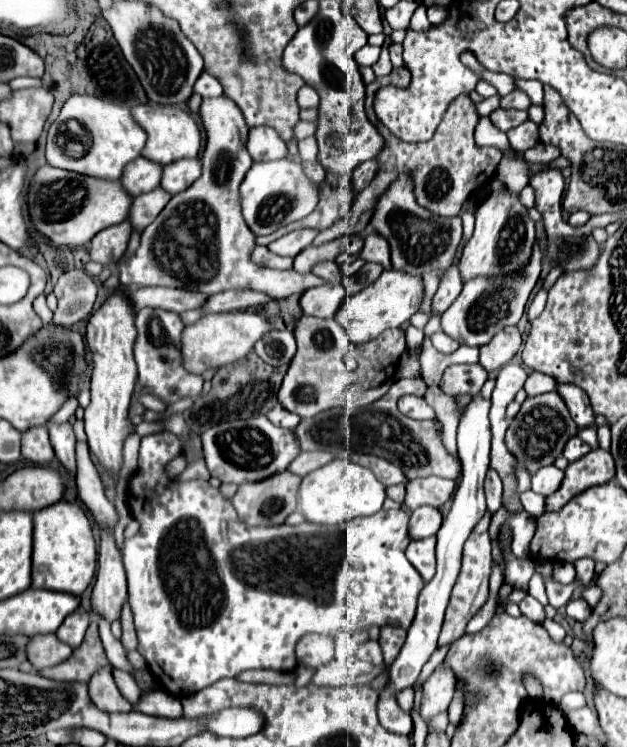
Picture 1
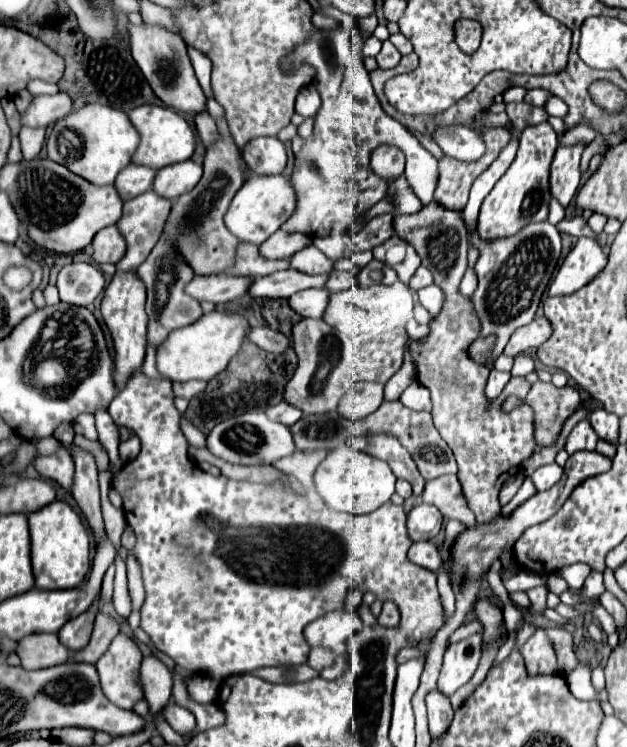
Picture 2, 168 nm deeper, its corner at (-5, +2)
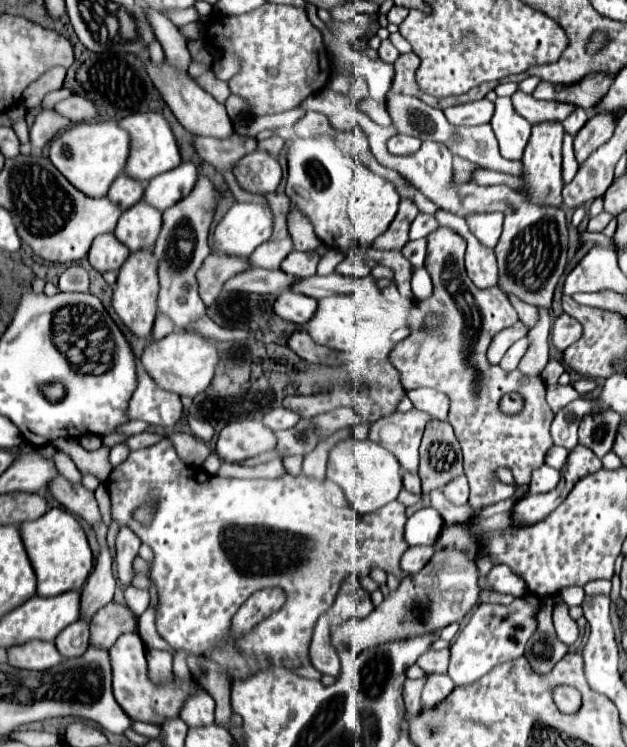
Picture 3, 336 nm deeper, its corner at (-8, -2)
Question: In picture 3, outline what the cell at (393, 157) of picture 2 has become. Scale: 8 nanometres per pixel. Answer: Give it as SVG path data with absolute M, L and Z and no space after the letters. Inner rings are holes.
M397 134L387 142L387 148L395 156L409 156L409 154L415 154L421 148L421 140L407 136L407 134Z

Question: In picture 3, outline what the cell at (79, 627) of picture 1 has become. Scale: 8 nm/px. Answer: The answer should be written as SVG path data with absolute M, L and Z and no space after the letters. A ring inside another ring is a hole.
M77 620L71 626L67 626L55 640L59 652L63 658L77 658L81 656L89 646L89 622Z

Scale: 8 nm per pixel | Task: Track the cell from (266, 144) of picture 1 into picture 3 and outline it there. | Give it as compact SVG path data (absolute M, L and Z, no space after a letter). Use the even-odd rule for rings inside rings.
M259 148L243 156L235 164L233 174L237 176L237 182L253 194L275 192L281 182L281 166L277 158Z

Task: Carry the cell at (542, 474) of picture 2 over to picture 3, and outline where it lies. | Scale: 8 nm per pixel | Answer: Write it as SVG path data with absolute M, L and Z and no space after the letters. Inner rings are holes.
M543 464L541 468L537 468L531 476L531 482L529 482L529 492L531 494L545 494L549 490L553 490L557 484L559 484L559 470Z

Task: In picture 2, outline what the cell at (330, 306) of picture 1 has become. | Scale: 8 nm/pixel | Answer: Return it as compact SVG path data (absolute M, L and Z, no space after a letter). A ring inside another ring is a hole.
M310 288L310 290L302 290L302 292L296 292L294 296L290 296L288 304L302 318L322 318L326 304L328 304L328 296L330 296L330 292L326 292L326 290Z

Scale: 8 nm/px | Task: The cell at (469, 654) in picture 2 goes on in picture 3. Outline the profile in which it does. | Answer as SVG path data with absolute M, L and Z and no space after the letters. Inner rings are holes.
M515 598L509 606L497 606L497 604L481 604L469 624L459 632L455 642L451 644L451 660L447 674L455 682L455 686L467 686L485 676L493 666L515 660L523 656L525 644L529 636L535 632L535 614L531 606L523 602L523 598Z

